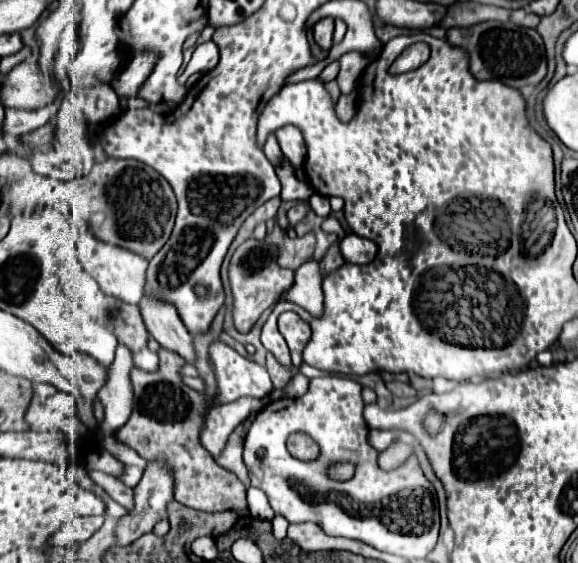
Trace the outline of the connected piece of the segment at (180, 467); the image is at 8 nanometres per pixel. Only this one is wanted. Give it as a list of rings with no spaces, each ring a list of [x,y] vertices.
[[[160,347],[160,369],[156,373],[146,373],[140,369],[130,371],[130,381],[134,387],[134,407],[132,415],[122,425],[122,429],[115,432],[115,436],[138,451],[144,459],[164,459],[174,467],[176,489],[174,497],[178,503],[204,511],[204,513],[218,513],[218,511],[232,511],[246,507],[246,489],[238,481],[238,477],[224,467],[220,467],[210,453],[200,445],[198,433],[202,427],[202,415],[212,405],[204,399],[202,393],[192,391],[180,379],[180,367],[184,359]]]

